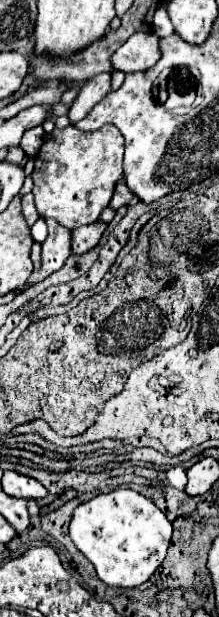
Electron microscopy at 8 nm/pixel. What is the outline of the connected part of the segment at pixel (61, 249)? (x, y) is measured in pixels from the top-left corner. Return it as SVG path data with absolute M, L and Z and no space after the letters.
M44 218L48 224L48 238L42 242L42 254L40 254L40 268L32 270L30 278L26 280L24 286L16 288L16 292L22 292L26 288L30 288L32 284L42 282L44 278L48 278L52 272L60 270L64 266L64 260L72 254L70 252L70 230L60 228L60 224L56 224L52 218Z

